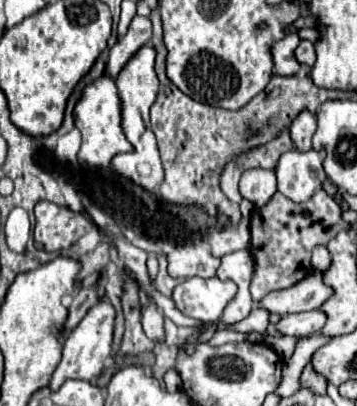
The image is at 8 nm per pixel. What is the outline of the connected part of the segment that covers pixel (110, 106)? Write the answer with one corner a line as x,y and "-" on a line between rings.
101,75
99,79
95,79
83,89
81,99
75,105
73,117
75,117
75,127
83,135
83,145
79,151
79,159
83,163
91,167
107,169
115,155
133,151
133,145
125,139
125,133
121,127
121,99
117,95
115,81
109,75

